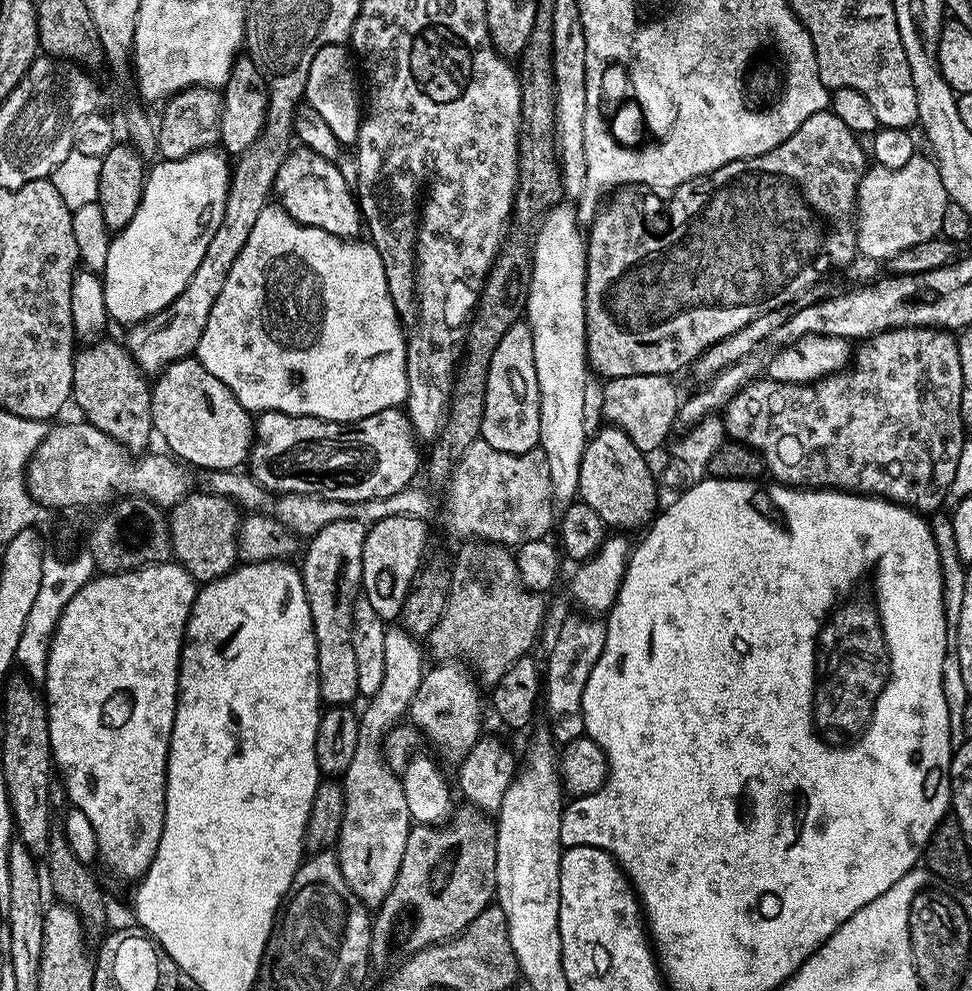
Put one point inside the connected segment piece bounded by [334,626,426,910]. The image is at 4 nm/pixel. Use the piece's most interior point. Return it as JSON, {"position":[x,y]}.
{"position":[374,829]}

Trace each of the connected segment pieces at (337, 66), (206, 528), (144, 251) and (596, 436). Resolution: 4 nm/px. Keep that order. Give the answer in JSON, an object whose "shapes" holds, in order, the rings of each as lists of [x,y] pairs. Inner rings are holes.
{"shapes":[[[[327,44],[318,50],[318,54],[314,54],[314,62],[310,62],[310,74],[306,74],[304,100],[314,106],[318,114],[322,114],[322,119],[330,126],[334,138],[338,138],[342,146],[355,145],[360,133],[362,92],[356,89],[355,71],[353,53],[344,44]]],[[[193,490],[172,507],[167,517],[175,563],[181,564],[197,582],[217,580],[237,567],[236,536],[242,512],[235,500],[209,490]]],[[[207,148],[177,160],[161,159],[147,169],[144,196],[138,202],[134,218],[126,227],[111,237],[109,254],[102,271],[106,310],[109,321],[133,326],[166,310],[186,289],[195,270],[206,256],[206,248],[218,231],[226,214],[226,200],[230,179],[230,160],[223,151]]],[[[604,426],[601,432],[593,431],[587,437],[581,456],[577,488],[579,499],[590,506],[590,510],[594,510],[594,514],[598,514],[609,529],[643,529],[657,511],[656,480],[648,469],[648,460],[649,457],[640,452],[638,446],[634,446],[634,442],[622,434],[622,430]]]]}

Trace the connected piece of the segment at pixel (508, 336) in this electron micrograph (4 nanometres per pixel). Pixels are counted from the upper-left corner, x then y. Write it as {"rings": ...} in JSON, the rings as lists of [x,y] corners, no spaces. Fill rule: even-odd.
{"rings":[[[518,322],[502,334],[486,378],[485,410],[479,439],[506,454],[526,454],[539,445],[539,390],[534,366],[534,338],[527,323]]]}

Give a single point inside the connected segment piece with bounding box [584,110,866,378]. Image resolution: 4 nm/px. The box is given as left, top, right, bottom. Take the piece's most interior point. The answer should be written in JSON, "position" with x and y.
{"position":[663,279]}

